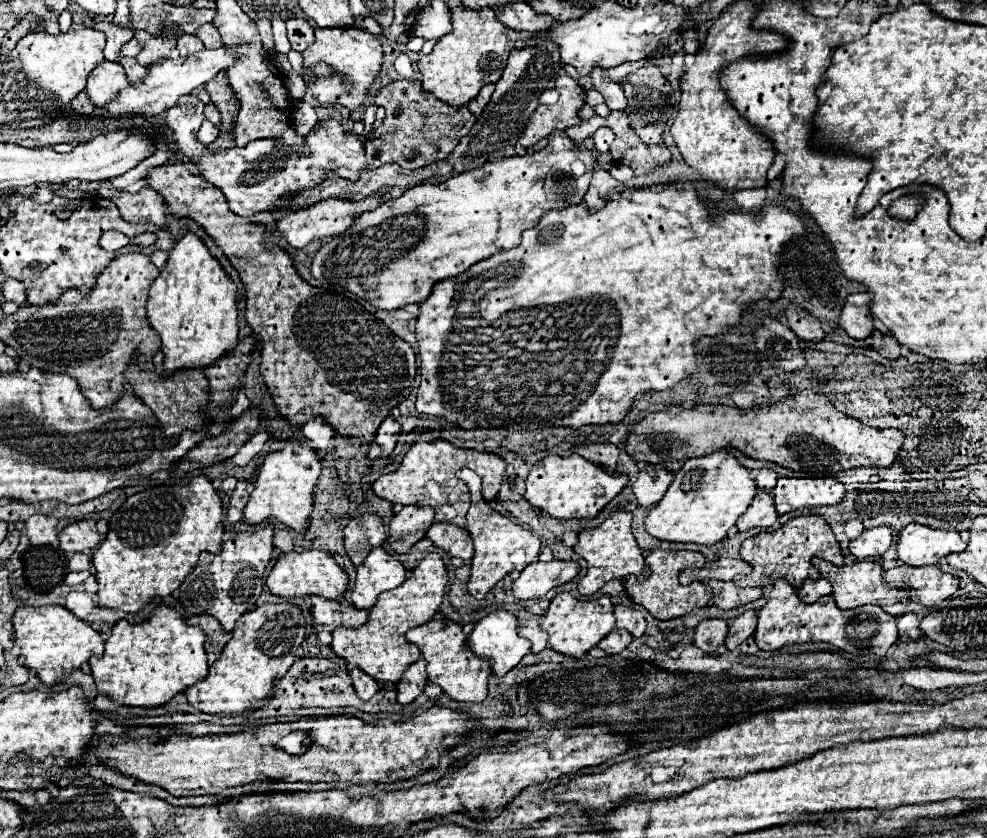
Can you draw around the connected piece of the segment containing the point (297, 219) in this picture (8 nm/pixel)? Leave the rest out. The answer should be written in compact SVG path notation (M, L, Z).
M387 187L387 189L381 189L381 191L375 193L375 195L369 195L369 197L363 199L363 201L325 199L325 201L319 201L319 203L307 207L307 209L299 209L299 211L295 211L295 213L287 213L287 215L279 217L279 221L277 221L277 231L287 239L287 243L289 243L291 247L297 247L297 249L305 247L307 243L311 243L311 241L317 239L317 237L333 237L333 235L337 235L337 233L343 233L361 213L373 211L373 209L381 203L379 197L383 195L383 191L389 191L389 187Z

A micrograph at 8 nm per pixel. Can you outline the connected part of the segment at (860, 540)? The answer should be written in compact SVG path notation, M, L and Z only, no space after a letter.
M875 527L875 529L865 529L857 539L849 543L849 553L867 559L867 557L879 557L883 555L893 541L891 529L889 527Z

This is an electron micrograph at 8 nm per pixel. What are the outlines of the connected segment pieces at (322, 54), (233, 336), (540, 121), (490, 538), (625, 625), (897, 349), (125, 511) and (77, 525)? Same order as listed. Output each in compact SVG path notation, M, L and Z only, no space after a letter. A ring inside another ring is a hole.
M357 27L315 29L315 43L309 45L301 55L303 55L303 79L319 103L341 105L347 107L349 111L361 111L367 105L367 95L383 65L383 45L379 37L361 31ZM317 63L327 63L335 75L327 79L317 77L313 73L313 65Z
M187 233L175 243L165 269L151 285L147 303L149 323L161 337L165 377L179 369L205 369L235 349L239 331L235 293L235 283L197 235Z
M563 69L557 75L555 89L559 93L559 101L555 105L539 105L529 117L527 129L523 137L519 139L519 143L525 149L535 145L537 141L541 141L543 137L547 137L549 133L557 129L567 129L581 123L577 113L585 103L585 89L573 77L569 77Z
M461 469L457 477L469 487L471 493L471 507L467 511L467 531L471 533L471 539L475 543L475 555L471 561L471 579L469 579L469 593L475 599L485 599L485 595L511 571L523 571L529 563L537 561L537 555L541 553L541 541L521 525L515 525L511 519L499 515L489 507L489 503L481 497L481 479L471 469Z
M617 605L615 607L615 619L617 619L617 627L629 631L635 639L639 639L645 633L645 617L637 609Z
M875 331L869 341L873 341L873 343L869 343L869 347L873 347L879 355L883 355L887 359L897 359L901 355L901 345L891 335L883 335L883 333Z
M203 475L193 477L191 483L185 487L159 485L129 497L121 505L117 515L111 517L107 537L93 553L95 579L99 583L99 607L121 609L125 613L137 615L151 599L171 595L197 565L197 557L201 551L219 553L223 545L223 535L223 503L211 481Z
M93 519L75 521L59 533L61 549L67 553L85 553L89 549L95 549L99 541L101 541L101 535L97 533Z

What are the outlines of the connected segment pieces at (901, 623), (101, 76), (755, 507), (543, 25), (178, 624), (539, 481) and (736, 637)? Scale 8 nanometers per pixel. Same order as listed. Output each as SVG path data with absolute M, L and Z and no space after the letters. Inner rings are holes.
M905 613L897 617L897 627L899 627L899 637L901 639L919 639L923 633L919 631L919 619L915 613Z
M105 61L89 75L85 91L87 91L89 99L97 107L101 107L101 105L109 103L111 99L115 99L117 93L127 85L129 85L129 81L125 77L125 69L119 63Z
M757 491L749 509L739 517L737 529L739 531L747 531L751 527L767 529L775 521L777 521L777 511L775 511L775 505L771 501L771 493L769 491Z
M511 1L499 9L495 9L497 19L515 29L515 31L527 31L527 33L539 33L547 31L555 25L555 21L549 15L537 15L525 1Z
M165 605L157 607L153 617L139 625L119 621L113 625L103 657L91 657L89 661L97 691L117 705L145 709L165 705L177 693L207 677L209 665L203 643L203 631L187 625L181 613Z
M573 453L569 457L549 455L535 463L527 477L525 499L557 519L593 519L623 487L627 485L627 475L609 475L601 467Z
M745 611L743 615L735 617L729 621L729 637L727 637L727 649L733 651L737 645L741 645L747 637L751 637L755 633L755 625L757 625L757 615L755 611Z

